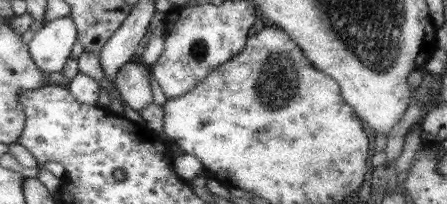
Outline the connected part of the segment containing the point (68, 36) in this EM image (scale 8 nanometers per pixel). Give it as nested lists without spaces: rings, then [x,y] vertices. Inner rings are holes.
[[[70,16],[48,21],[27,43],[29,57],[40,72],[61,72],[76,40],[77,32]]]

